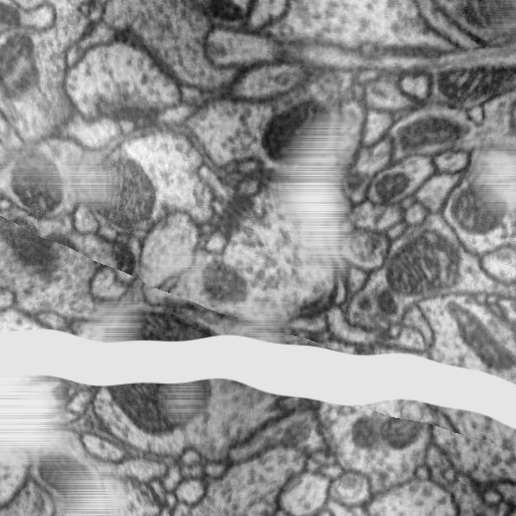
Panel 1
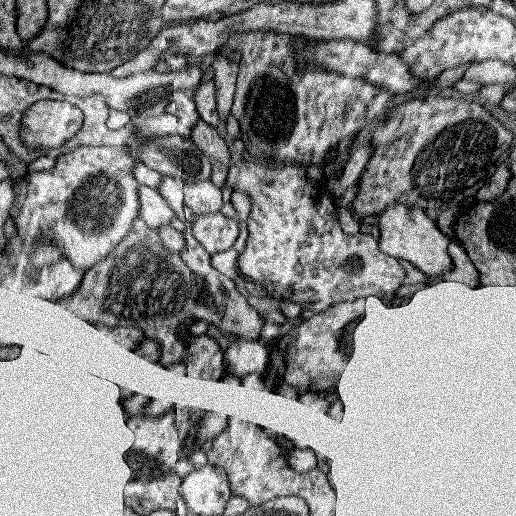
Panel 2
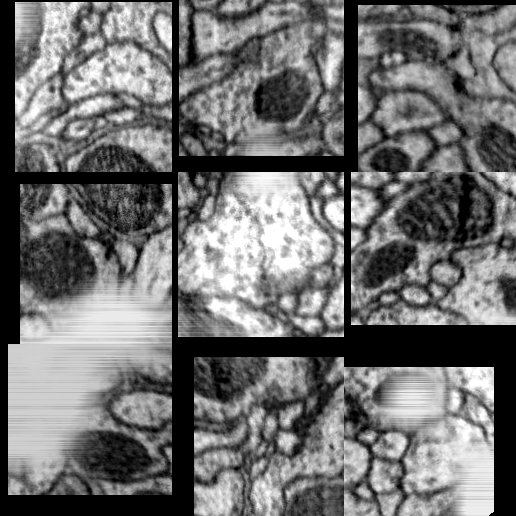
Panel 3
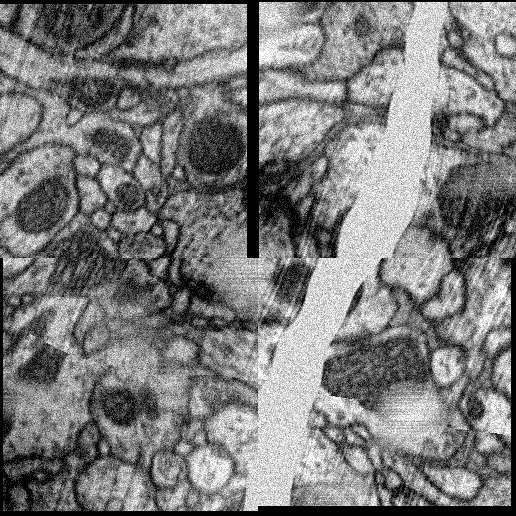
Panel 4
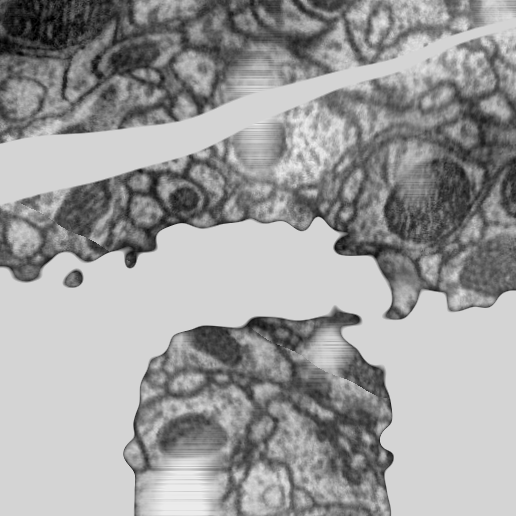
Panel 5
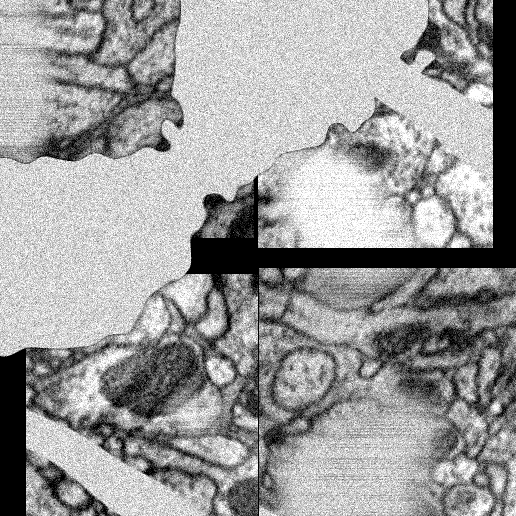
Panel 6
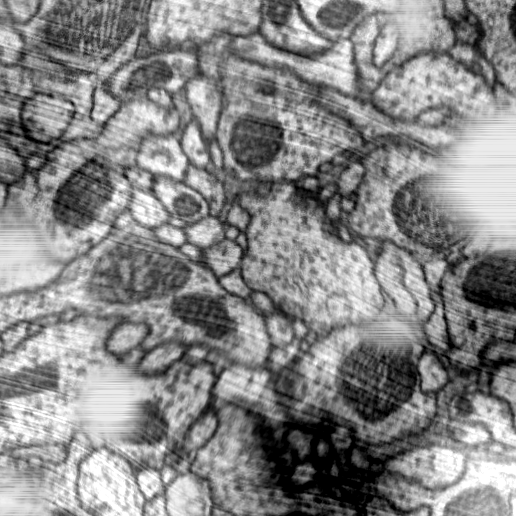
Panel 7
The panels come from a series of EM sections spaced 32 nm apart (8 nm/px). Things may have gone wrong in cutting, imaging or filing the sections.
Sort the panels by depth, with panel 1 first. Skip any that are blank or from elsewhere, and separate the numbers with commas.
1, 4, 6, 2, 3, 7, 5

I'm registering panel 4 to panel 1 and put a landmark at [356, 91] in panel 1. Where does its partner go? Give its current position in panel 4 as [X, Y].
[172, 108]

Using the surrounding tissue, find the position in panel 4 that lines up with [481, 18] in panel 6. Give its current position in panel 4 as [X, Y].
[184, 273]

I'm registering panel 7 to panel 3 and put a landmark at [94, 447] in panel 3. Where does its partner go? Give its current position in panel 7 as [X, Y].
[482, 507]

